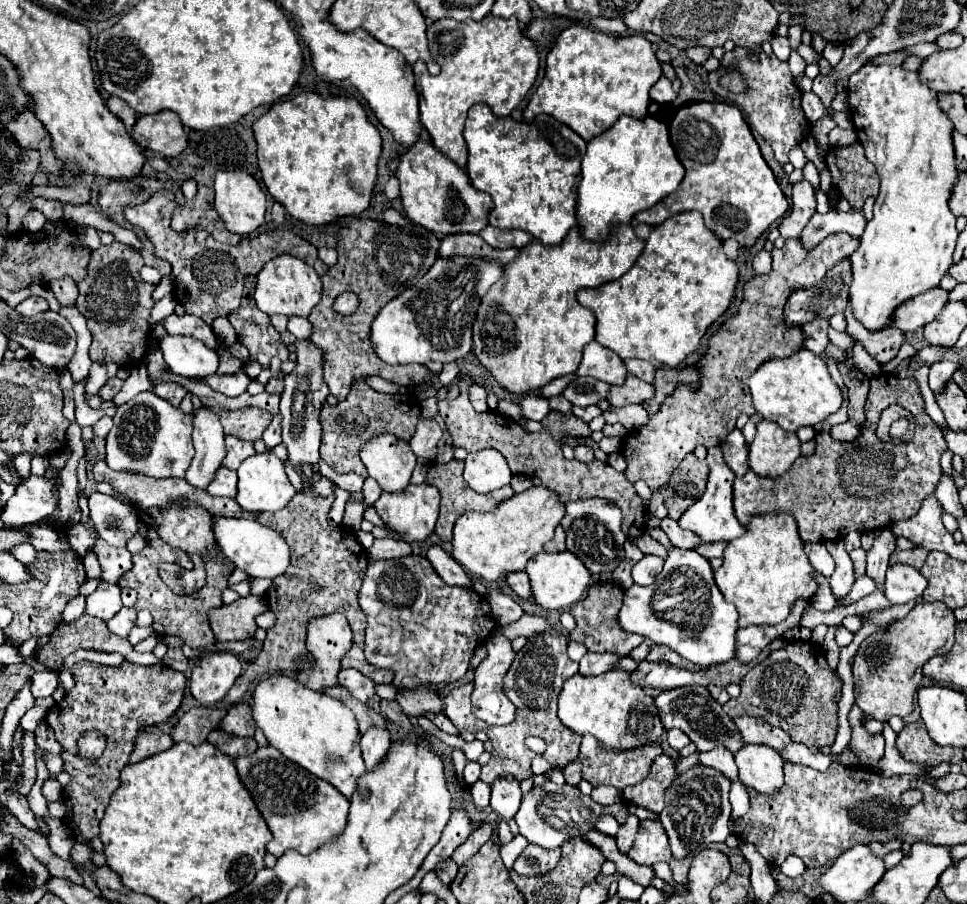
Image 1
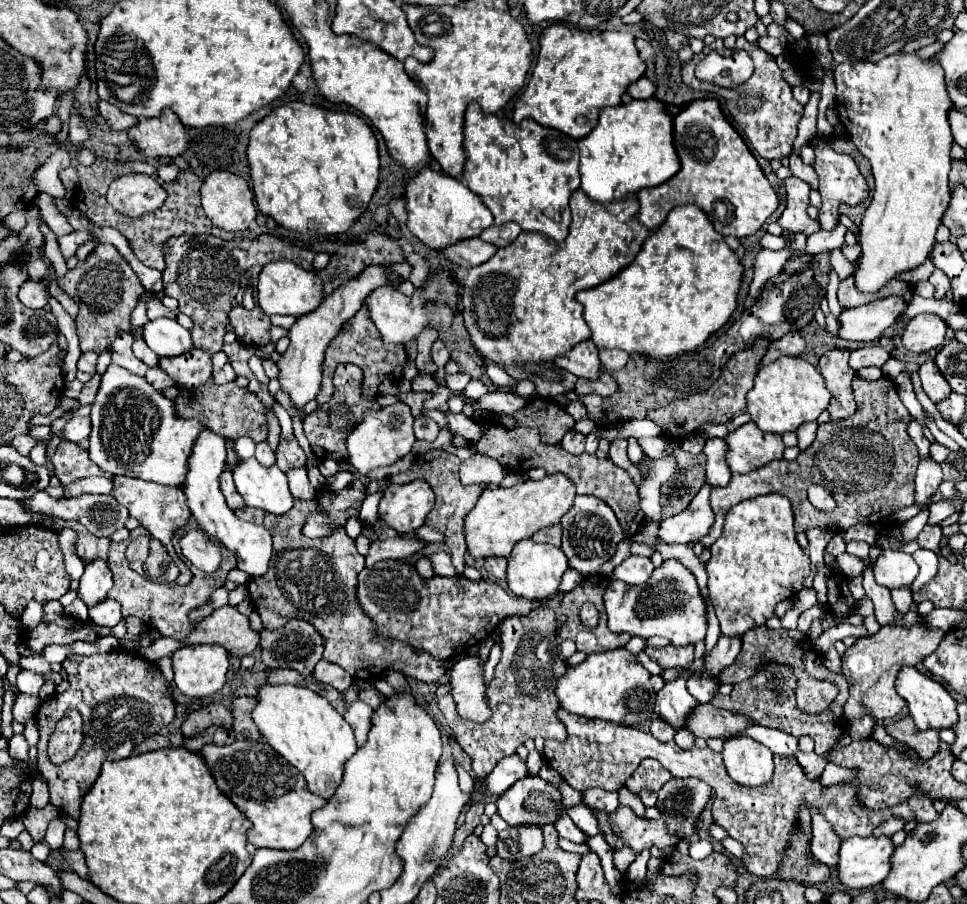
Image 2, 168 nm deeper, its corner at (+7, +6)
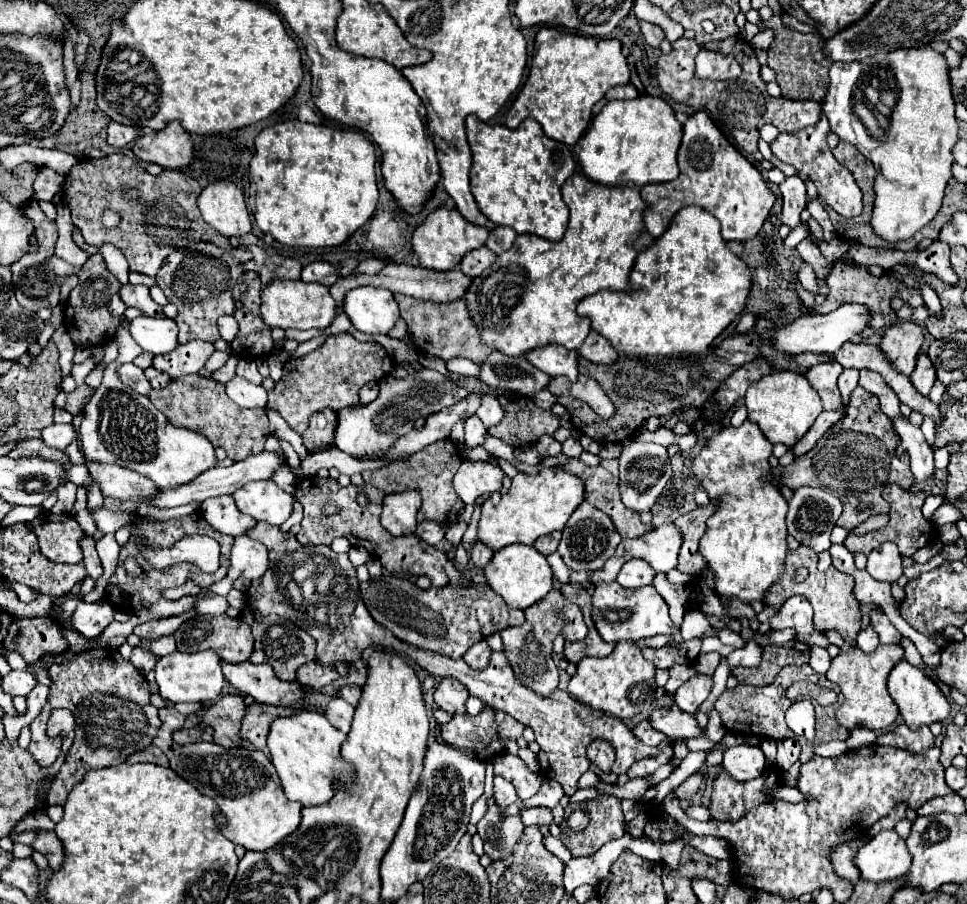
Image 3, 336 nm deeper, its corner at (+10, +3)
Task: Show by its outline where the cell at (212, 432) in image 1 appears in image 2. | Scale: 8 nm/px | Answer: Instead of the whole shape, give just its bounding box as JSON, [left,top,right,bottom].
[184,428,272,578]

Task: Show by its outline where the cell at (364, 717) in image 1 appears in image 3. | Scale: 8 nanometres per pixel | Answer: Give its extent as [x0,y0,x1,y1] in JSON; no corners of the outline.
[221,663,305,707]

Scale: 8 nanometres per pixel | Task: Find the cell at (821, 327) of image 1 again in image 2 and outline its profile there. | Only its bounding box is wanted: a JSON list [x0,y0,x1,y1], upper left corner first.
[770,330,806,356]

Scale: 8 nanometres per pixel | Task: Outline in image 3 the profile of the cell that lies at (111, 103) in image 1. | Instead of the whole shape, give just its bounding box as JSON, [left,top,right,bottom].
[107,121,137,149]

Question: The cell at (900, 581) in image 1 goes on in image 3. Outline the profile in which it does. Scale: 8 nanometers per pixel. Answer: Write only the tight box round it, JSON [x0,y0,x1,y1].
[865,541,903,583]

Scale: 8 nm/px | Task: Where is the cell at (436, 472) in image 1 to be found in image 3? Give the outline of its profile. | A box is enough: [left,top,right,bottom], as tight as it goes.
[373,439,463,525]

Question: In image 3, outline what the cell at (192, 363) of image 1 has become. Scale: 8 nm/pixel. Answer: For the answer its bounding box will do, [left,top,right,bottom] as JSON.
[129,315,177,355]

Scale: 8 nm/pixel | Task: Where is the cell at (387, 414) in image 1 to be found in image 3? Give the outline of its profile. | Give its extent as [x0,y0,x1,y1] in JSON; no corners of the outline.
[301,409,337,453]

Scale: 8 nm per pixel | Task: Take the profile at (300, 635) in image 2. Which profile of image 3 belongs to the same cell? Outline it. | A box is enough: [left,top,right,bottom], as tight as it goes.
[241,603,315,681]

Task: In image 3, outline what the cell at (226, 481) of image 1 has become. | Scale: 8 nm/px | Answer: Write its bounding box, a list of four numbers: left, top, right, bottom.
[201,495,257,537]

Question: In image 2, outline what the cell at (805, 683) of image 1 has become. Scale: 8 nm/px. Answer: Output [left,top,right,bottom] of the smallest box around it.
[710,650,848,754]

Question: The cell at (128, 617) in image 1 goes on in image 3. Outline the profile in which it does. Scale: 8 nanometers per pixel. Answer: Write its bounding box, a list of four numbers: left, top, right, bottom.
[71,601,115,639]

